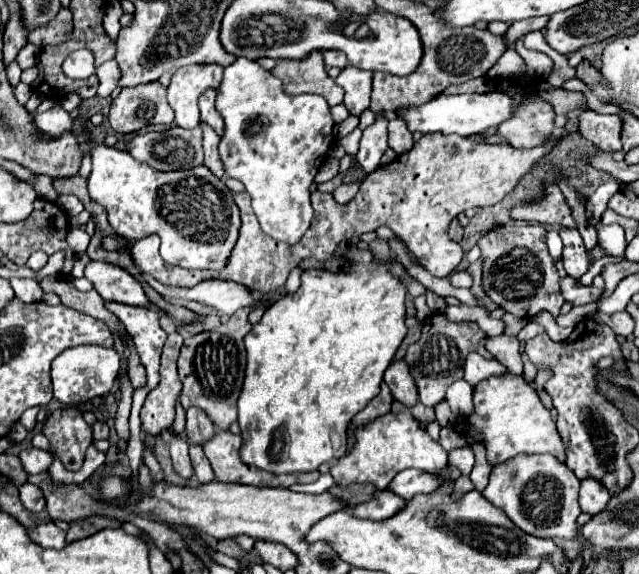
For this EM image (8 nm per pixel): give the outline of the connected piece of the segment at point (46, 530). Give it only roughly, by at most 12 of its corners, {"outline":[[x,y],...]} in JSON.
{"outline":[[53,521],[29,531],[31,541],[65,549],[65,531]]}

